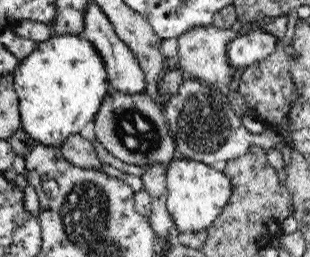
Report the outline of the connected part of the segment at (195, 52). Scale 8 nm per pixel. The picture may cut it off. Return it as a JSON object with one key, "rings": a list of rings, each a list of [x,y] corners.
{"rings":[[[213,25],[193,27],[186,31],[184,35],[178,35],[177,55],[178,63],[180,63],[179,67],[182,72],[188,71],[188,73],[193,76],[193,79],[224,91],[224,93],[227,94],[232,109],[241,116],[246,115],[247,112],[251,113],[252,111],[249,110],[248,105],[246,105],[244,98],[242,98],[236,87],[237,75],[232,71],[232,66],[230,66],[228,56],[226,56],[226,45],[228,45],[230,40],[238,37],[240,37],[239,32],[232,31],[231,29],[220,30],[219,27]]]}

